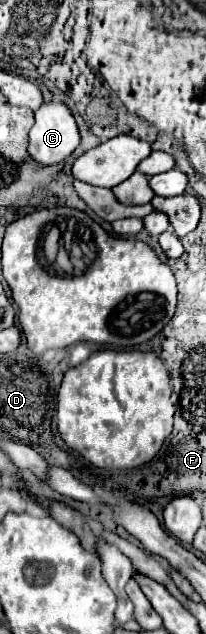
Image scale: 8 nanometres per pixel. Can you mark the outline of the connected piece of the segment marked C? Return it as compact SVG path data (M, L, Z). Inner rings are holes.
M59 101L43 103L35 111L35 125L29 133L29 155L39 165L55 165L73 153L79 139L71 111Z

